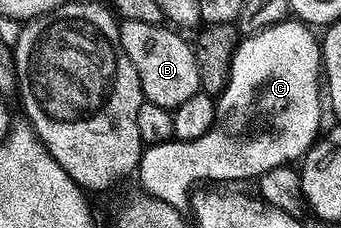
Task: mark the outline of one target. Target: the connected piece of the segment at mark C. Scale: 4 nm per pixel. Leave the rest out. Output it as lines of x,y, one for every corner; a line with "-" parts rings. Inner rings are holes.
288,17
256,35
240,38
233,57
231,76
222,95
218,96
215,120
209,133
184,143
172,141
152,147
144,146
137,168
137,180
143,186
140,188
146,194
186,212
189,196
193,188
199,185
194,183
202,179
212,179
215,185
223,185
219,183
227,183
230,179
255,181
269,169
286,167
302,160
315,140
320,138
319,122
323,119
323,111
325,115
325,103
321,98
321,43
311,31
314,30
308,24

